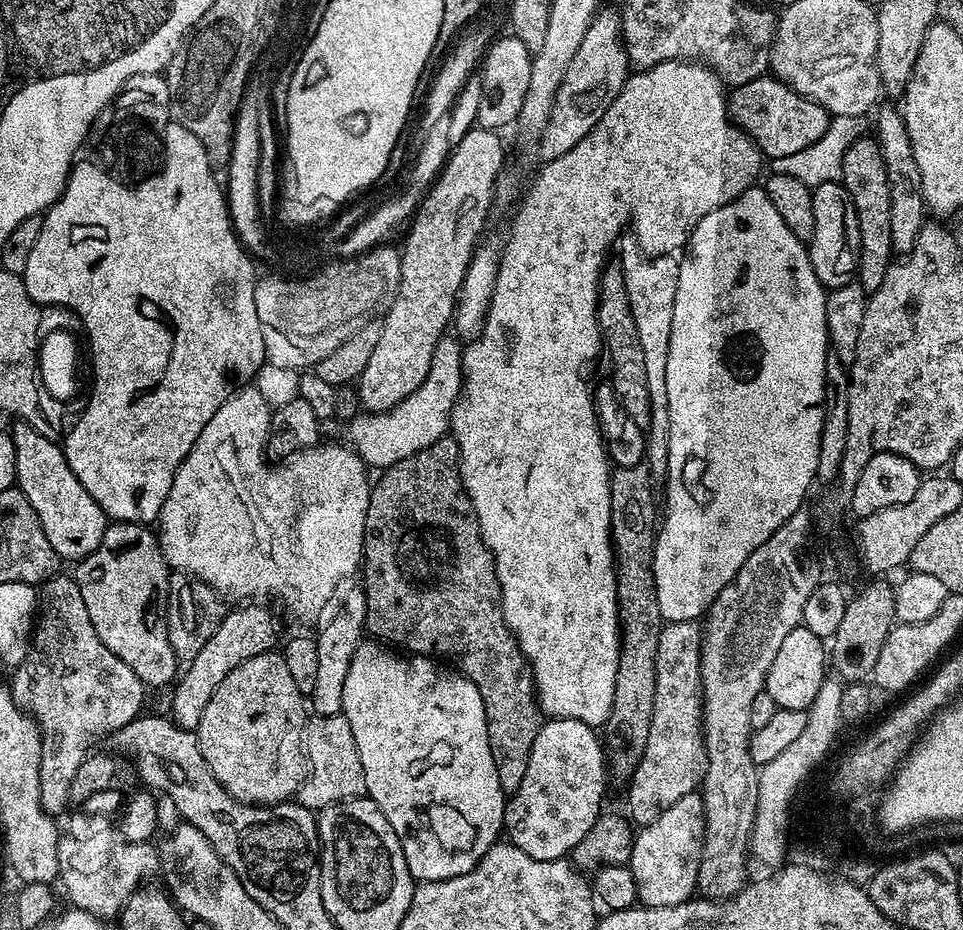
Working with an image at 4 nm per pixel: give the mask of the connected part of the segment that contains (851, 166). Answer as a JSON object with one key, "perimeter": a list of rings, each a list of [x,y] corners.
{"perimeter":[[[875,135],[858,137],[842,160],[841,181],[848,196],[854,202],[860,235],[860,257],[856,263],[855,279],[871,294],[882,286],[882,278],[894,259],[890,242],[890,178],[886,178],[886,162],[882,162],[882,150]]]}

